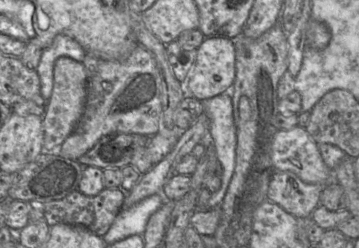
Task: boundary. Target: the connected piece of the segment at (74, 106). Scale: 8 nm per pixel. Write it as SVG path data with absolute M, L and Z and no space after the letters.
M67 56L58 58L54 66L54 85L50 99L43 115L43 149L54 152L71 134L80 120L86 103L87 73L82 62Z

